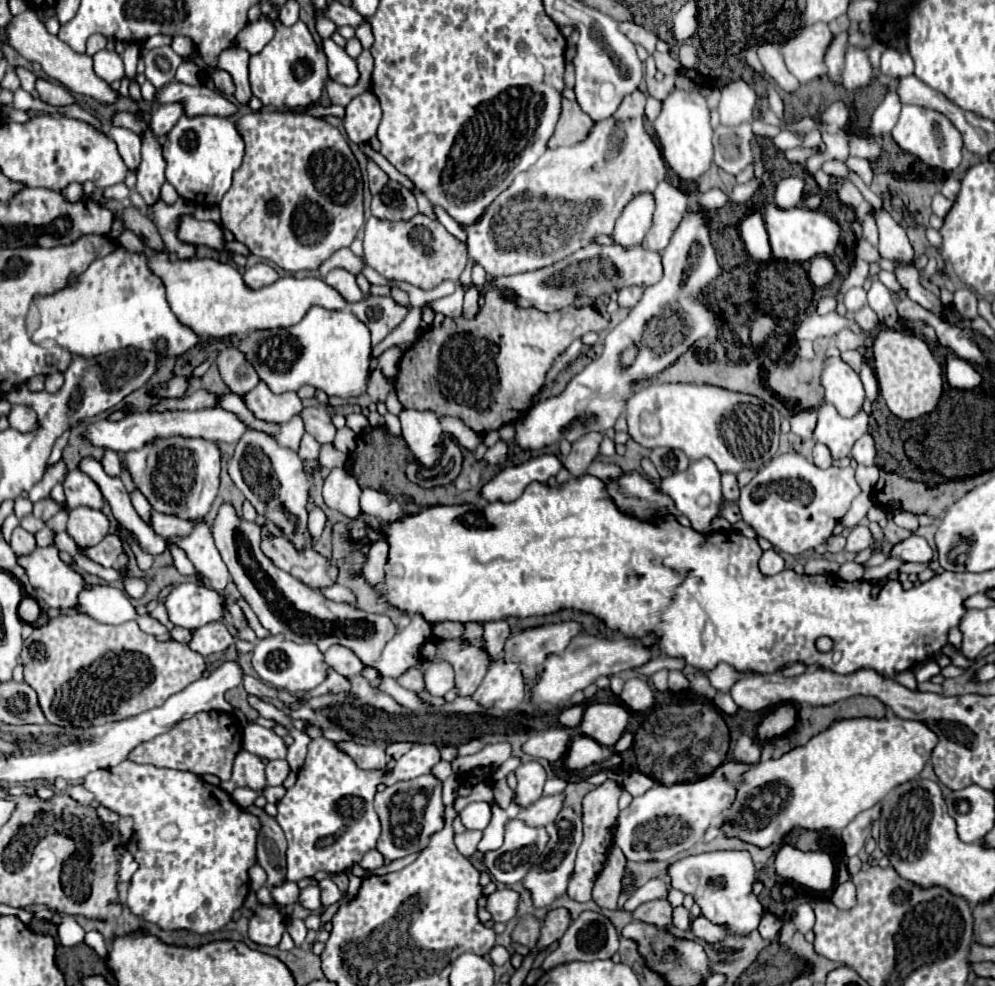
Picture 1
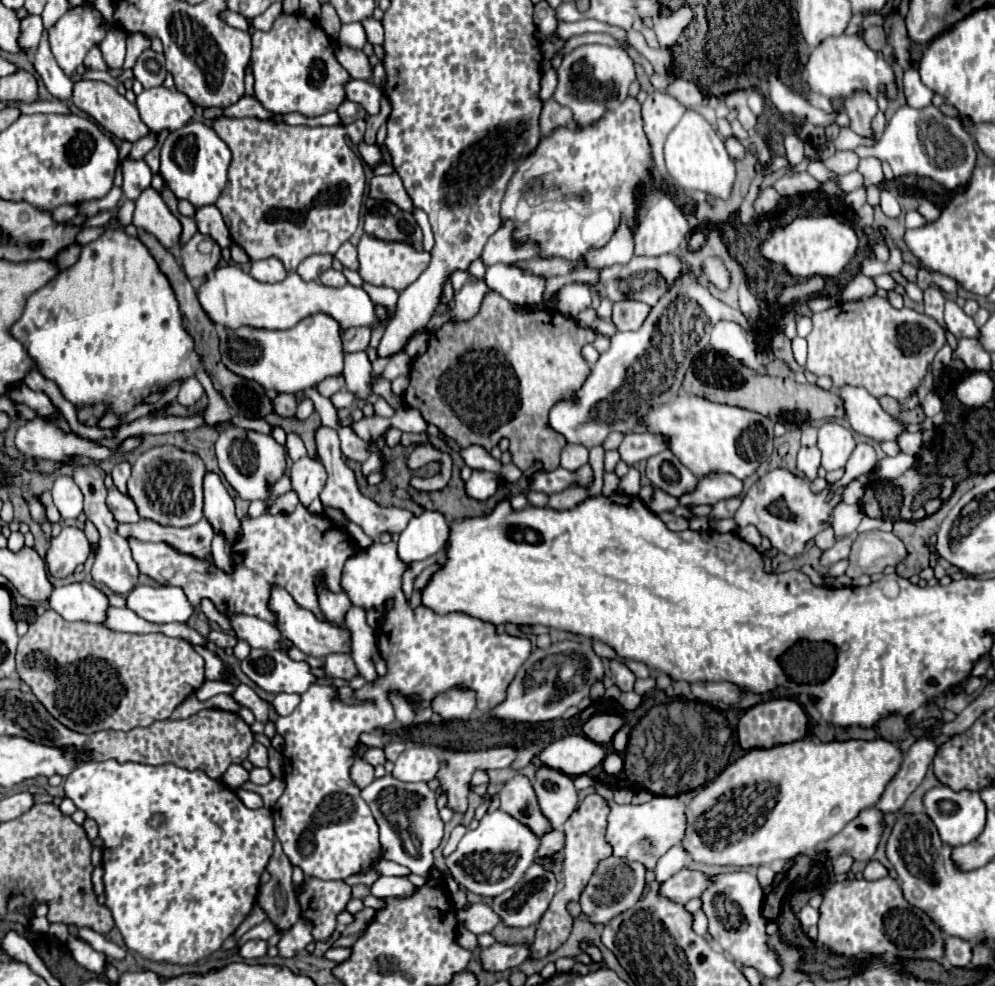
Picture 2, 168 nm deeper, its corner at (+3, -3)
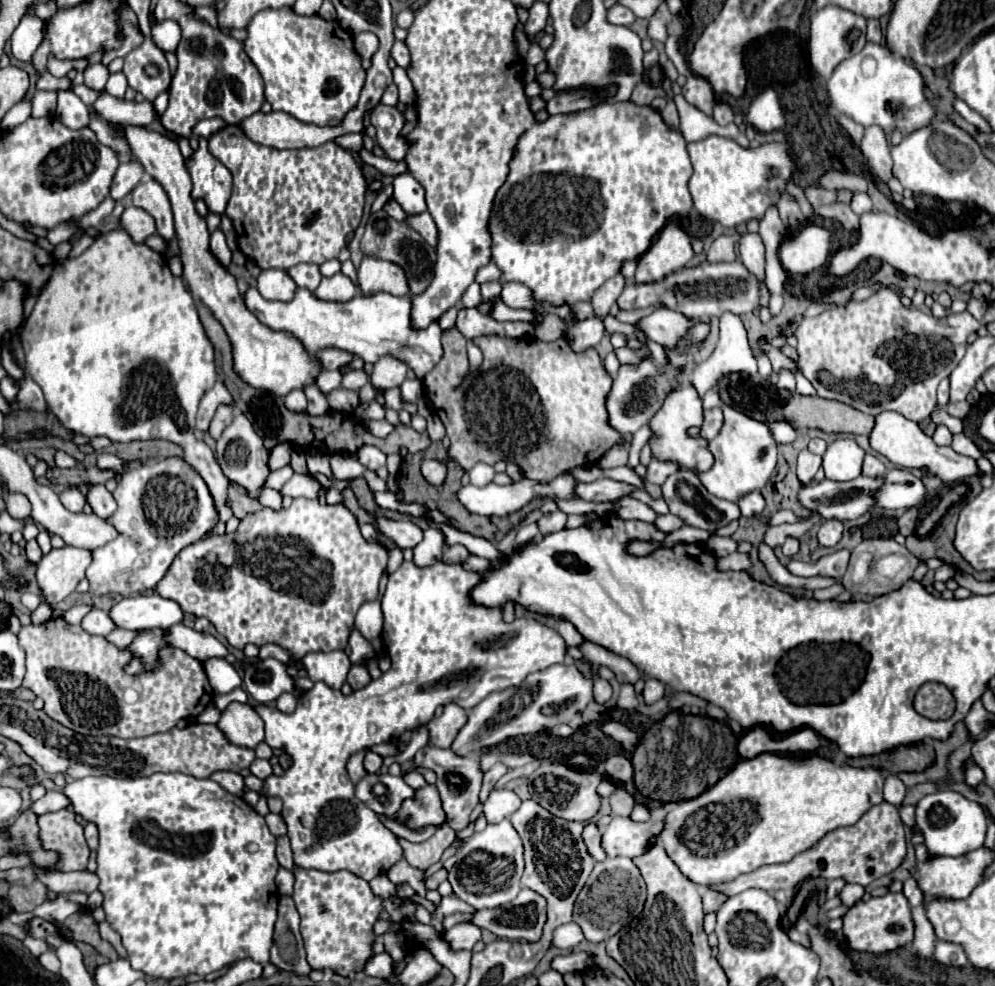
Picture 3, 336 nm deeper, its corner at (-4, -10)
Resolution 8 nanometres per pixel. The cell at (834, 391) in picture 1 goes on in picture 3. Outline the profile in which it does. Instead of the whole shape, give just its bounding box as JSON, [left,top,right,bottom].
[869,412,979,482]

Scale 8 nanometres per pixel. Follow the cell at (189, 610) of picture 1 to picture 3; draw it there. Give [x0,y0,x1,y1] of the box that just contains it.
[111,590,183,630]

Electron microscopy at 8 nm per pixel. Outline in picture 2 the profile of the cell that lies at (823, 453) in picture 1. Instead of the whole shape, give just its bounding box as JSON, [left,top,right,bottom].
[796,447,820,479]

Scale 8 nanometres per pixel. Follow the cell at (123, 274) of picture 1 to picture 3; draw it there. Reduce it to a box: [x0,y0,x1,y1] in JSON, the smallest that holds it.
[21,230,233,522]

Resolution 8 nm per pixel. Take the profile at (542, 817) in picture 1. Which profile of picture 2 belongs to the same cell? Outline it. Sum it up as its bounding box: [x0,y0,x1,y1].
[534,765,578,829]

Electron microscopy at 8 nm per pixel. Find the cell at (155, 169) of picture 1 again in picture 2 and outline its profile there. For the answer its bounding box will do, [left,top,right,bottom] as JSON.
[132,187,182,249]

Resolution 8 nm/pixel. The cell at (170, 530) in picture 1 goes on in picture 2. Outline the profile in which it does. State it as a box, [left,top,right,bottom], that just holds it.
[106,487,140,523]

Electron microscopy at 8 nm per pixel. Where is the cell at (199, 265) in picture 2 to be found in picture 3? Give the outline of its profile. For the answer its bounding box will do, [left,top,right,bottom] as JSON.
[211,228,232,268]

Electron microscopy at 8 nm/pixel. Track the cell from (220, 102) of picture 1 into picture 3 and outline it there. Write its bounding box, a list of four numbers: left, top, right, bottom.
[93,94,159,126]

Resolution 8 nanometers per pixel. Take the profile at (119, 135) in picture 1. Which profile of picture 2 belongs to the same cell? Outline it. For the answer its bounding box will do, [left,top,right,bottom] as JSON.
[122,159,152,201]

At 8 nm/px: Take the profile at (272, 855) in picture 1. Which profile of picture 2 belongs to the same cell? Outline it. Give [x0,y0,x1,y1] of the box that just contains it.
[258,841,300,933]

